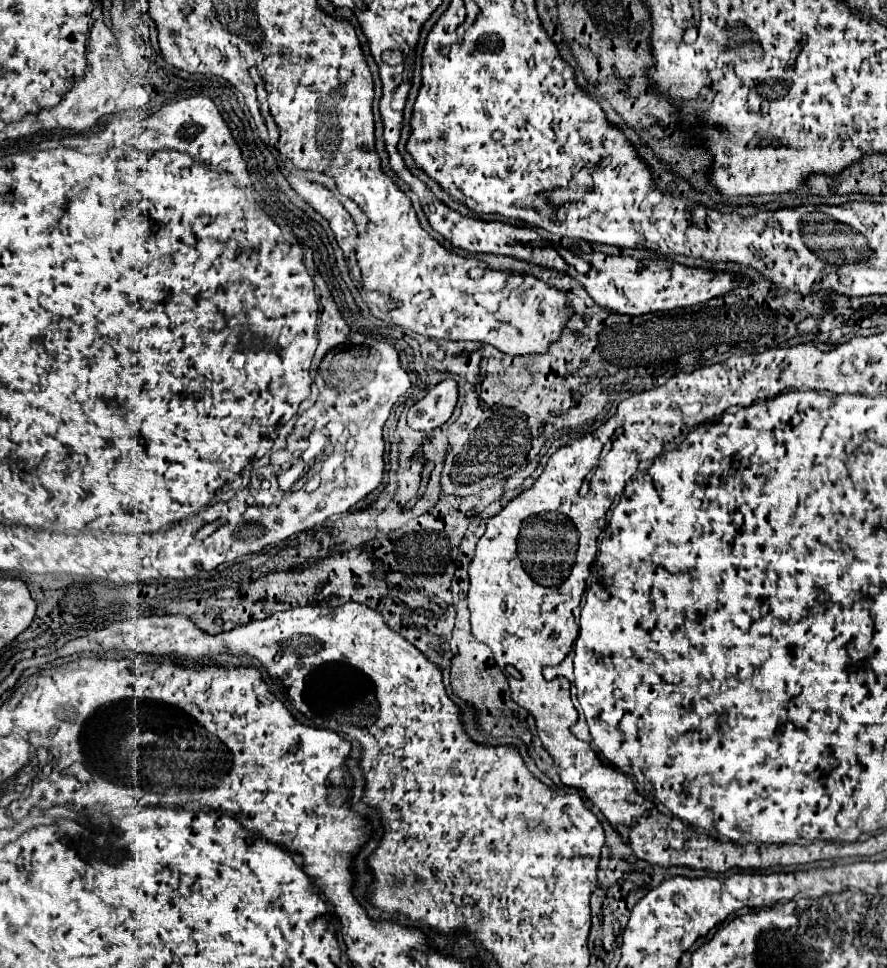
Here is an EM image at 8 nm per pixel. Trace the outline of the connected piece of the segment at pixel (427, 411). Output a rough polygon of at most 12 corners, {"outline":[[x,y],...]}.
{"outline":[[447,378],[407,412],[415,430],[445,424],[457,404],[457,382]]}

